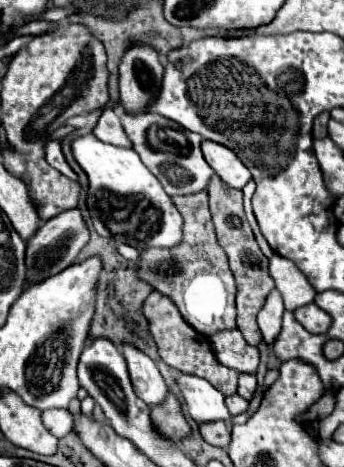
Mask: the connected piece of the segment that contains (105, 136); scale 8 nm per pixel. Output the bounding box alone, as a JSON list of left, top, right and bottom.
[92,108,130,148]

